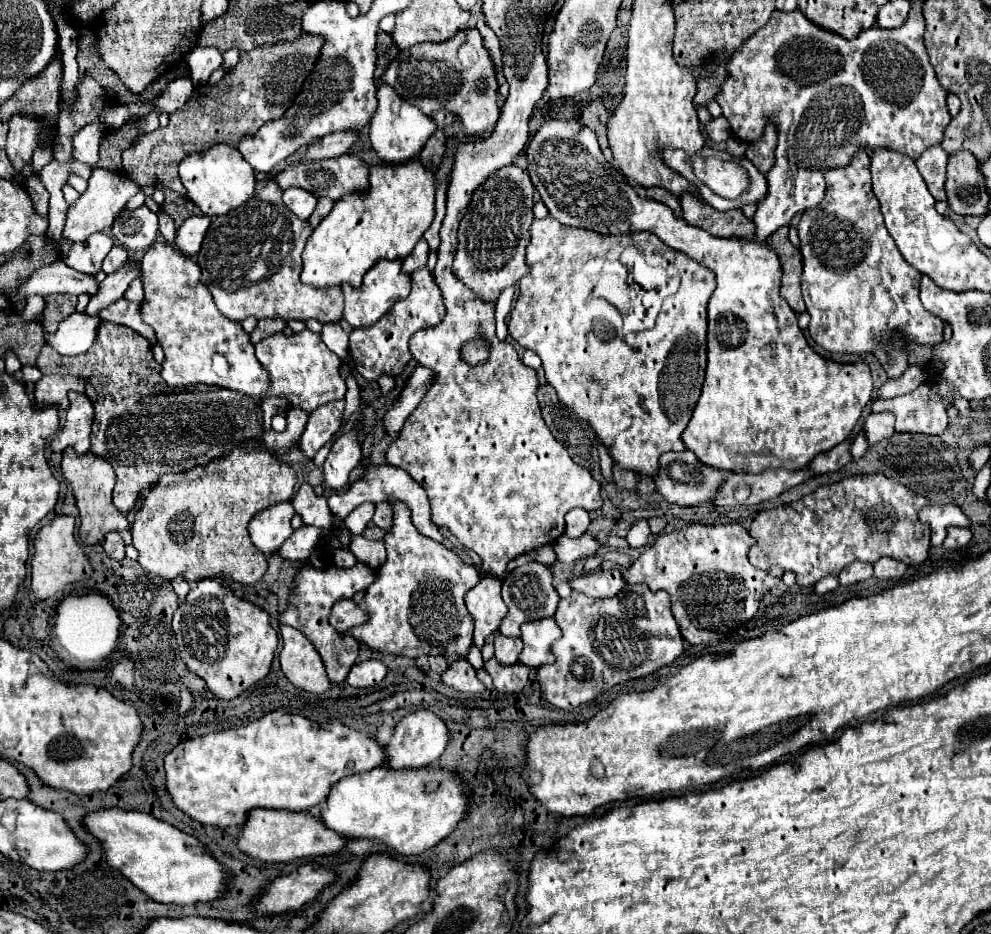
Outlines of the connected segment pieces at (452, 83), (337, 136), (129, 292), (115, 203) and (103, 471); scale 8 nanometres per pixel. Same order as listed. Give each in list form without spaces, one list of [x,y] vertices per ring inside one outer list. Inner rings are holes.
[[[477,28],[459,30],[445,42],[423,42],[399,52],[385,70],[383,80],[393,86],[403,100],[425,114],[433,114],[435,110],[449,110],[457,114],[465,130],[473,136],[491,132],[499,120],[499,84],[495,78],[495,64]]]
[[[335,132],[333,136],[325,136],[325,140],[317,140],[307,148],[303,160],[321,160],[335,158],[351,150],[351,146],[359,140],[357,132]]]
[[[142,276],[136,278],[133,280],[129,286],[129,288],[126,290],[124,294],[124,298],[137,302],[142,303],[144,300],[144,290],[143,290],[143,284],[142,284]]]
[[[95,166],[93,174],[89,178],[89,186],[87,186],[85,194],[81,194],[79,200],[73,206],[69,206],[69,210],[67,210],[67,222],[65,222],[63,236],[69,238],[71,242],[81,242],[93,232],[101,232],[101,230],[111,228],[115,218],[117,218],[117,214],[121,212],[121,208],[139,190],[141,188],[135,186],[133,182],[129,182],[123,172],[109,172],[109,170],[103,170],[103,168]]]
[[[67,448],[63,452],[63,462],[61,462],[63,476],[71,482],[73,486],[73,496],[77,500],[79,508],[79,538],[81,542],[89,544],[99,544],[103,542],[107,532],[123,532],[129,528],[129,522],[125,514],[117,512],[111,502],[111,492],[115,486],[115,472],[107,460],[101,460],[99,456],[93,456],[91,452],[77,456],[73,448]]]

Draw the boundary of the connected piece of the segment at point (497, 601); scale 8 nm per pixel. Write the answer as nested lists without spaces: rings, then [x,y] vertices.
[[[491,574],[483,576],[479,584],[465,594],[465,602],[475,622],[473,646],[481,648],[485,638],[499,628],[499,622],[507,614],[507,606],[501,598],[501,582]]]

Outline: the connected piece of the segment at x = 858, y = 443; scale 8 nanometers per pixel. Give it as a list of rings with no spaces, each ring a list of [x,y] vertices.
[[[860,430],[856,436],[853,438],[853,442],[851,444],[850,453],[852,455],[853,460],[858,460],[865,454],[868,449],[868,444],[865,440],[865,436],[863,431]]]

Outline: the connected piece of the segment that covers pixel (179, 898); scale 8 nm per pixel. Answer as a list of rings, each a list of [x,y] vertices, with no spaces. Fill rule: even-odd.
[[[103,808],[87,814],[81,826],[101,842],[107,866],[119,870],[135,888],[157,902],[185,906],[199,900],[215,900],[225,892],[225,868],[193,836],[151,814]]]

